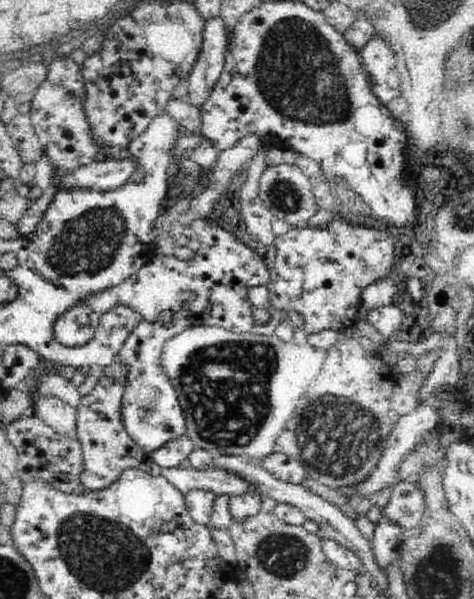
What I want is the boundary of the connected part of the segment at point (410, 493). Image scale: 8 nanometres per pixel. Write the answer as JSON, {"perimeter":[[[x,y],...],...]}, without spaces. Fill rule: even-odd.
{"perimeter":[[[404,481],[390,489],[389,503],[380,513],[387,514],[408,533],[415,533],[423,521],[426,507],[422,486],[418,482]]]}

